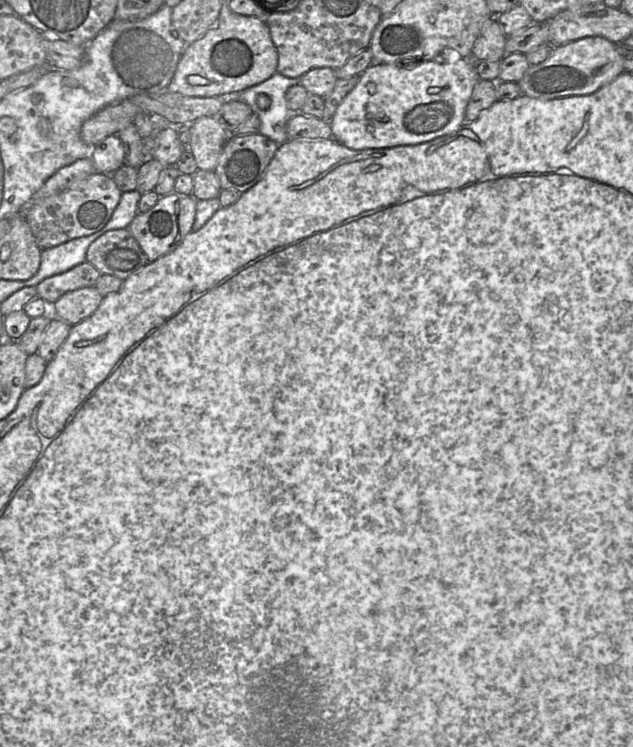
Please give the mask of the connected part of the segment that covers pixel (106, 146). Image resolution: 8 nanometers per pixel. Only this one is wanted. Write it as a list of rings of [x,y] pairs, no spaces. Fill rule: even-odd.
[[[110,135],[92,148],[91,160],[96,171],[112,175],[125,163],[124,145],[117,135]]]

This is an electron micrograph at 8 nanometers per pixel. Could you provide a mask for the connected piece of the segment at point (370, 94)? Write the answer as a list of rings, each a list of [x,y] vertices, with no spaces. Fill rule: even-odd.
[[[459,58],[453,63],[439,63],[434,60],[407,62],[409,65],[397,63],[372,63],[363,73],[359,75],[356,86],[346,95],[343,101],[337,107],[334,115],[329,121],[332,137],[353,150],[392,148],[396,146],[417,145],[429,142],[438,137],[446,136],[458,131],[465,123],[465,111],[471,98],[473,89],[479,78],[476,73],[476,60],[473,58]]]

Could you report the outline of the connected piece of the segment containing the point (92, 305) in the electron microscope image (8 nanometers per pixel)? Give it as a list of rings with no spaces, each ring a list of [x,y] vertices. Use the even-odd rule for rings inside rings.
[[[95,286],[79,288],[63,294],[50,306],[50,313],[70,325],[75,325],[91,316],[102,299],[103,296]]]

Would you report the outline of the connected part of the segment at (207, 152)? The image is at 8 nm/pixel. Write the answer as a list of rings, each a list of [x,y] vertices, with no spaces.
[[[200,117],[191,124],[190,150],[199,170],[214,171],[229,137],[214,117]]]

